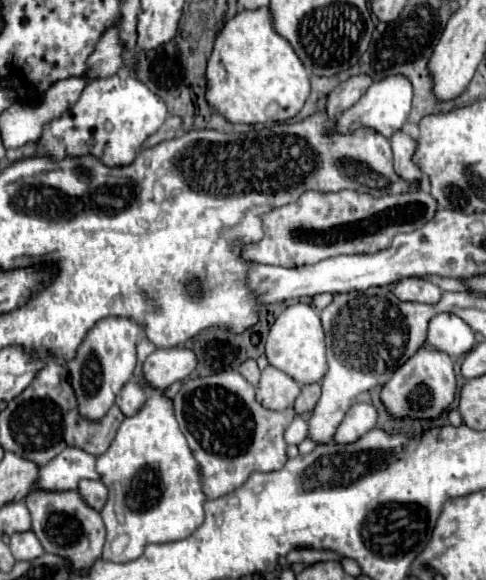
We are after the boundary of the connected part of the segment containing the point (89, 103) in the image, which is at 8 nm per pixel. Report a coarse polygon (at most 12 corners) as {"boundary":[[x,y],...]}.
{"boundary":[[136,77],[90,79],[40,153],[130,165],[168,117]]}

